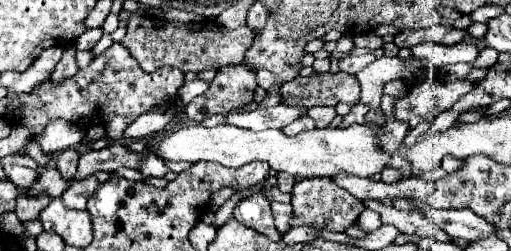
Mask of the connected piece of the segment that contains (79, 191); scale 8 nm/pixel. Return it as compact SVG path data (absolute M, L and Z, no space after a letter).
M87 176L85 180L75 182L73 186L69 186L63 194L63 202L67 208L75 208L75 210L85 210L87 200L93 196L95 188L99 186L99 180L95 176Z

